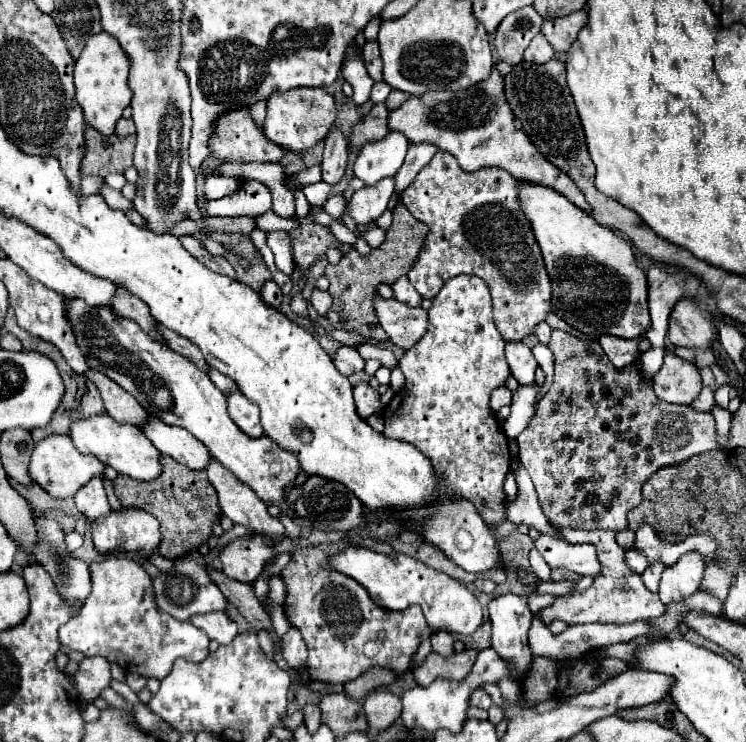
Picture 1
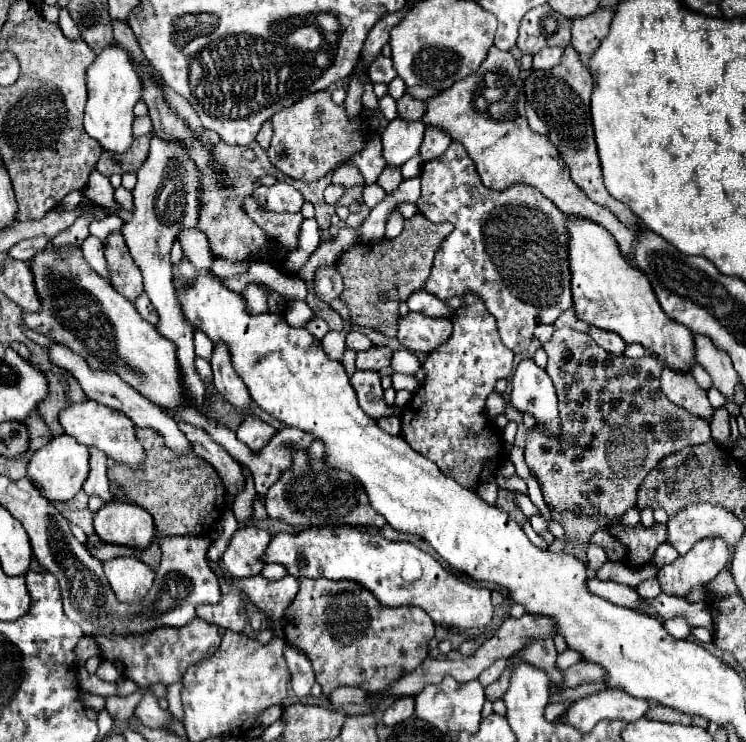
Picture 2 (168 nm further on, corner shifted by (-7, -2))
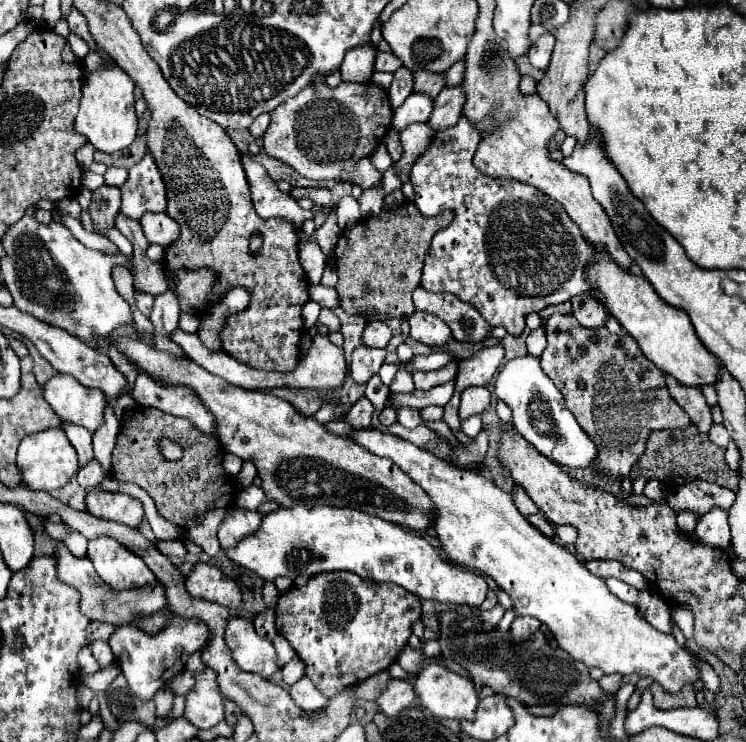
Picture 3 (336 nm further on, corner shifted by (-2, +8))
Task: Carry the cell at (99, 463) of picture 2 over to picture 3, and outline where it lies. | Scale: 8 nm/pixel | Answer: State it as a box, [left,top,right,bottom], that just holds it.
[61,422,93,466]

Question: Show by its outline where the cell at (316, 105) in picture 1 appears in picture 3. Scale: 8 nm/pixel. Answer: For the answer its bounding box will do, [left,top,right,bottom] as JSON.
[263,82,391,180]

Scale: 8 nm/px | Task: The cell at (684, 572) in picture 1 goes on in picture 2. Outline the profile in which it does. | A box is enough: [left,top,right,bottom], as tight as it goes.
[658,538,728,598]

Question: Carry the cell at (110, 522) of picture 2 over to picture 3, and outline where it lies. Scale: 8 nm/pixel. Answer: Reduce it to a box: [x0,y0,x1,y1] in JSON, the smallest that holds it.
[85,488,143,528]

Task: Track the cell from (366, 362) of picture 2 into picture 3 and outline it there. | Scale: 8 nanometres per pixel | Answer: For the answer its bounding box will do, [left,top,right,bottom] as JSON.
[363,320,393,348]

